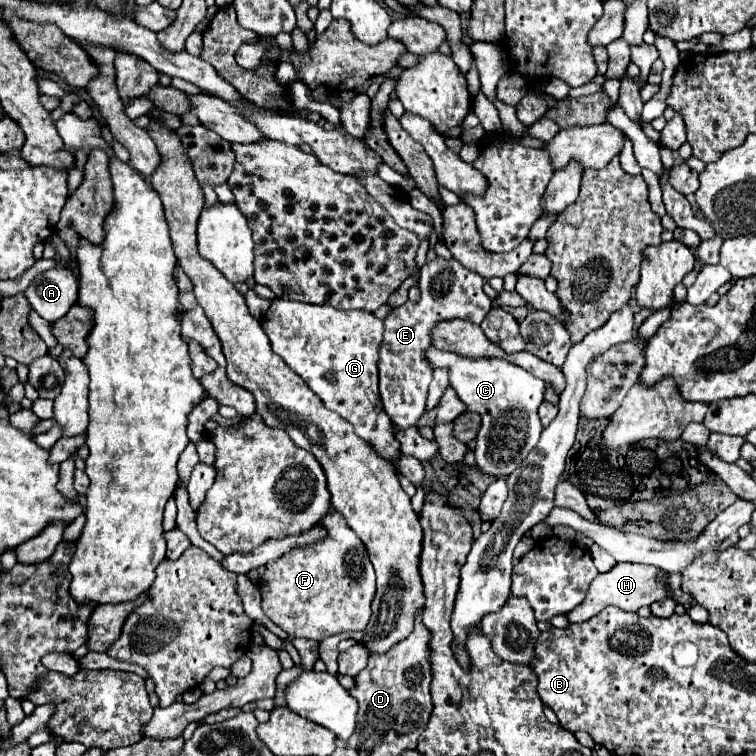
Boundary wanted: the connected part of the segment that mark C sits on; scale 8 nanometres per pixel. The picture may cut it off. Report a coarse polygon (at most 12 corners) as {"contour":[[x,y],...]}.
{"contour":[[429,347],[481,415],[477,467],[509,477],[541,437],[547,383],[501,357]]}

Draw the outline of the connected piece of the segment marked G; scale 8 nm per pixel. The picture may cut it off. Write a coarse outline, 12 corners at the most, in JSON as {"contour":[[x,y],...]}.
{"contour":[[273,299],[261,327],[323,405],[395,463],[383,321]]}

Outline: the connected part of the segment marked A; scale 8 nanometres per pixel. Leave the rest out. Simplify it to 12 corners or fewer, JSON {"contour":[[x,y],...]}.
{"contour":[[57,267],[39,273],[25,295],[55,323],[75,305],[77,277]]}

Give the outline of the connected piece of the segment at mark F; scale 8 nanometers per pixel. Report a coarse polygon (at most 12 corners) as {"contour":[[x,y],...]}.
{"contour":[[329,511],[325,539],[271,561],[263,613],[315,641],[365,629],[365,545]]}

